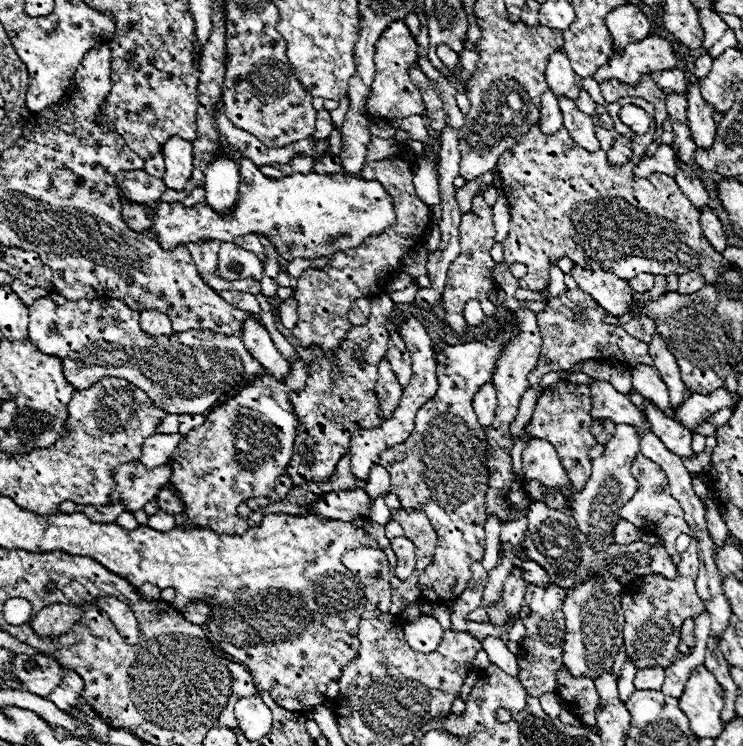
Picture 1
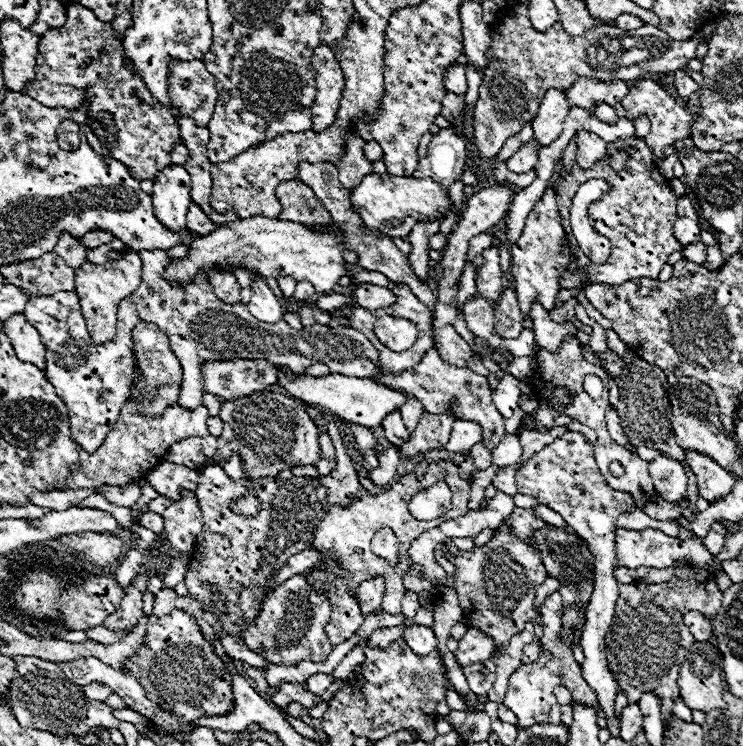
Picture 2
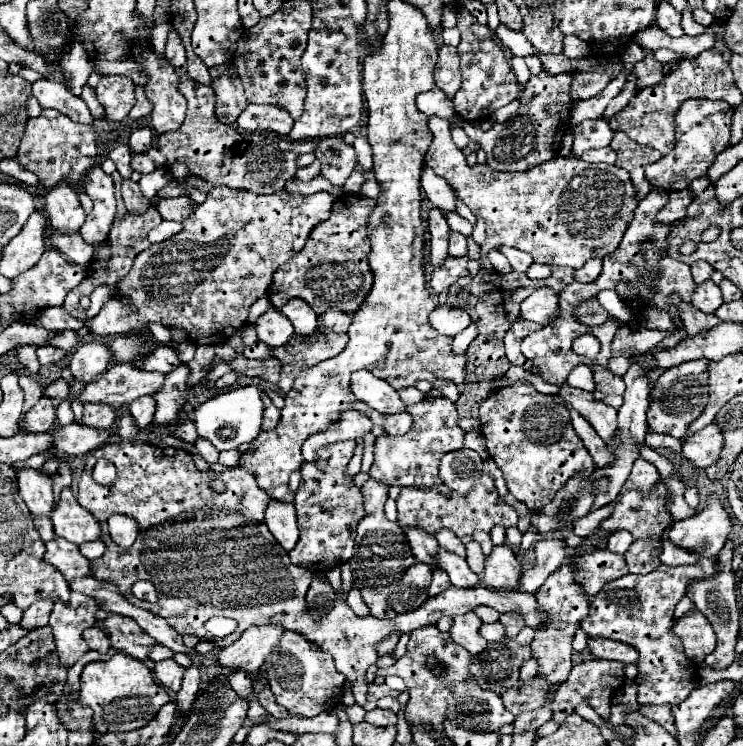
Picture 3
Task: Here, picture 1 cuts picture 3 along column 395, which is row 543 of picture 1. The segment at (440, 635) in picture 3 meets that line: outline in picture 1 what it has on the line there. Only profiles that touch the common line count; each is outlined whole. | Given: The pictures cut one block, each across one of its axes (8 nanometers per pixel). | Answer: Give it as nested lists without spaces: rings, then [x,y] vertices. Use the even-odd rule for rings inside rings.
[[[642,454],[636,456],[636,462],[632,464],[630,472],[632,472],[632,476],[640,482],[640,486],[638,486],[634,498],[628,500],[628,502],[618,510],[620,518],[624,518],[624,520],[632,522],[634,526],[642,528],[646,534],[660,536],[660,538],[664,540],[664,548],[666,548],[666,552],[668,552],[670,556],[676,554],[676,548],[674,548],[674,544],[676,544],[676,534],[678,534],[678,532],[692,534],[692,530],[690,530],[688,526],[682,526],[682,528],[680,528],[680,526],[662,526],[662,514],[664,514],[668,520],[678,522],[678,520],[676,520],[676,518],[678,518],[678,516],[676,516],[676,514],[678,514],[678,502],[670,496],[666,474],[662,472],[662,468],[660,468],[656,462],[652,462],[650,458],[644,458]]]

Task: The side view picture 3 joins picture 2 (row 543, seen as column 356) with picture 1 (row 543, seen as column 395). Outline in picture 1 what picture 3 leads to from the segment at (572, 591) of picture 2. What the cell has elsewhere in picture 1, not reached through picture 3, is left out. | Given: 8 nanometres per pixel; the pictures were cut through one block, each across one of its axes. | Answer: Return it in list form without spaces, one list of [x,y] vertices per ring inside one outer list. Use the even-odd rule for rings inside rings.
[[[534,500],[532,508],[528,512],[528,532],[522,542],[522,548],[526,550],[528,558],[544,566],[548,570],[550,582],[570,590],[572,586],[578,586],[580,582],[586,582],[592,574],[612,574],[616,578],[622,576],[622,572],[632,572],[636,576],[648,576],[648,574],[662,574],[664,578],[676,578],[676,566],[672,564],[672,558],[664,552],[662,546],[650,546],[642,540],[630,544],[630,546],[618,546],[612,544],[606,550],[596,552],[594,548],[586,546],[586,538],[578,530],[578,522],[572,518],[570,512],[558,512],[544,502]]]

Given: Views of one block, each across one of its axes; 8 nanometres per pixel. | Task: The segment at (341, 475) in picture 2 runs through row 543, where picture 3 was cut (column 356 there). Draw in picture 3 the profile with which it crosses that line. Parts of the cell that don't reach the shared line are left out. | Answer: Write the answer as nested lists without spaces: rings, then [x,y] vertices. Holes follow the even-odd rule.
[[[342,194],[332,206],[332,216],[318,224],[318,228],[310,232],[304,248],[276,270],[268,290],[268,300],[272,306],[280,310],[288,300],[298,296],[306,300],[316,314],[322,314],[328,308],[342,308],[342,312],[354,314],[370,294],[374,282],[374,274],[368,264],[370,240],[366,228],[374,206],[376,200],[372,198]]]

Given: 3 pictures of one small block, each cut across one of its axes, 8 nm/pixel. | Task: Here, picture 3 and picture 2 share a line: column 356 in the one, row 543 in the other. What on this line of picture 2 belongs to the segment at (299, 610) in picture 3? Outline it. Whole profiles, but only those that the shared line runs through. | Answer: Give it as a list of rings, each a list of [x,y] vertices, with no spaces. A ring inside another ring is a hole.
[[[620,528],[618,534],[616,534],[616,564],[618,566],[632,568],[632,570],[636,570],[640,566],[668,568],[678,558],[686,560],[688,564],[698,564],[698,568],[704,568],[710,574],[720,570],[720,562],[712,560],[710,552],[706,550],[706,546],[702,544],[702,540],[698,536],[692,536],[688,540],[680,540],[680,538],[670,538],[662,530],[654,530],[654,528],[646,528],[646,530],[626,530],[626,528]]]

